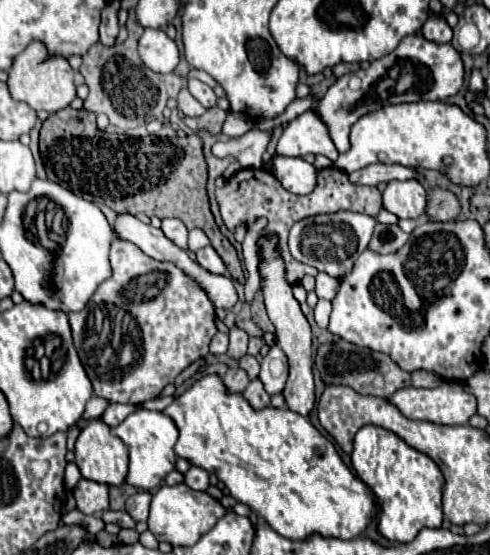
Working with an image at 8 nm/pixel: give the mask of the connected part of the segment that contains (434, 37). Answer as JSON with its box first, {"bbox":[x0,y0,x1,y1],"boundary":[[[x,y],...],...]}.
{"bbox":[422,16,452,44],"boundary":[[[430,16],[422,28],[422,34],[426,40],[436,42],[436,44],[444,44],[452,40],[452,28],[446,24],[446,20],[438,18],[438,16]]]}

